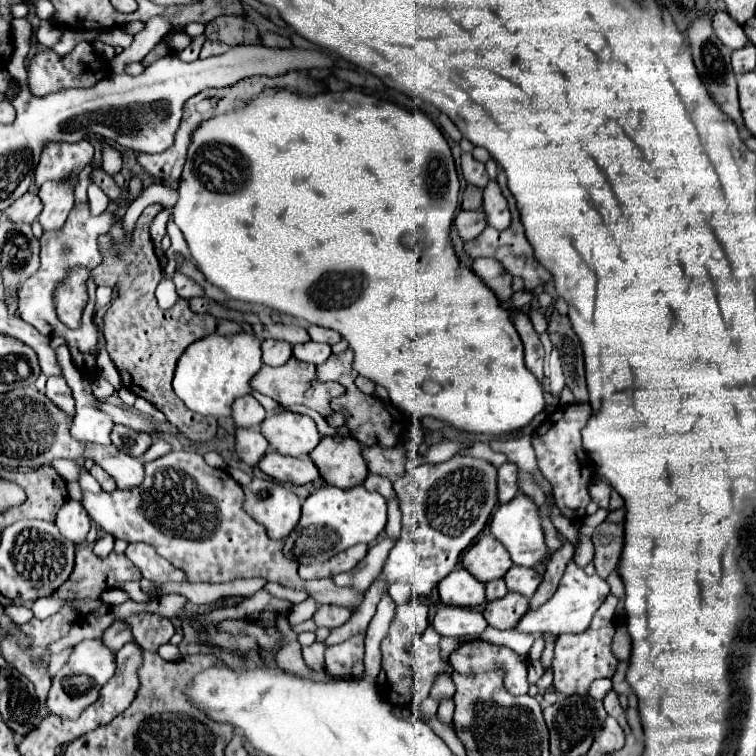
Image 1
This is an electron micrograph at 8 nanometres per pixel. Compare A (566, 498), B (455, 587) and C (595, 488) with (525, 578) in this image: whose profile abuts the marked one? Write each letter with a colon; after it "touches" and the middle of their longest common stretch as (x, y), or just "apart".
A: apart
B: apart
C: apart

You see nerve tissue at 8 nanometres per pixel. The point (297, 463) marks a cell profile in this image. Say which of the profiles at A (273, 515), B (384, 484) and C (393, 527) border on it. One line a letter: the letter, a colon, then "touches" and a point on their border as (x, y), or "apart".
A: touches (274, 480)
B: apart
C: apart

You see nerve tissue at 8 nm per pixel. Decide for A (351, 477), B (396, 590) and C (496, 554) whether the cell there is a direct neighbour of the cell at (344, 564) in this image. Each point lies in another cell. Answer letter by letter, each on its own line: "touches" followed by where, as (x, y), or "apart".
A: apart
B: apart
C: apart

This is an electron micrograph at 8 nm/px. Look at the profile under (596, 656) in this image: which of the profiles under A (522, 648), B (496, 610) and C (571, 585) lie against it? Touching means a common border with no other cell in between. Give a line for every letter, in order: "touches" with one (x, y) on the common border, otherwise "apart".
A: apart
B: apart
C: touches (590, 621)

